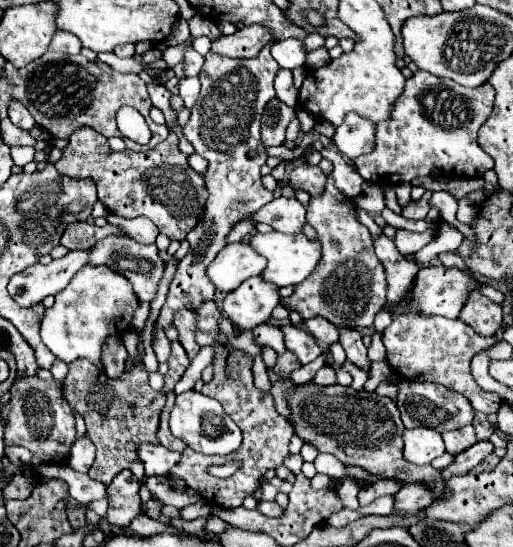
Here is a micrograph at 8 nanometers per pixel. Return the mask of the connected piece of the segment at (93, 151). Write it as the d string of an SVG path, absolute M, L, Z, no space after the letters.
M79 127L69 137L69 143L63 149L63 157L55 163L55 167L61 175L69 175L73 179L91 177L97 183L101 203L111 213L121 215L121 217L145 215L159 227L159 233L167 235L169 239L183 241L187 237L187 233L193 227L197 227L197 223L205 215L205 203L207 203L207 197L209 197L209 191L205 187L205 179L203 179L201 173L191 169L189 157L179 149L179 137L175 133L169 133L169 137L163 143L159 143L157 147L153 147L147 153L137 153L137 151L129 151L129 149L117 153L117 151L111 151L107 137L97 133L93 127Z

